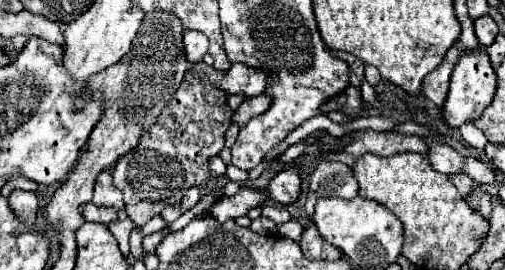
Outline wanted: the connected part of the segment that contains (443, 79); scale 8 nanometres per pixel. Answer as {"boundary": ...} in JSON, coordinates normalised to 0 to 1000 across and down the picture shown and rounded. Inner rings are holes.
{"boundary":[[[897,167],[881,196],[873,241],[838,293],[834,344],[850,374],[857,374],[865,396],[873,396],[881,381],[881,352],[885,352],[885,330],[889,330],[889,285],[893,285],[897,248],[905,241],[905,219],[913,219],[913,204],[917,204],[917,189],[905,167]]]}

